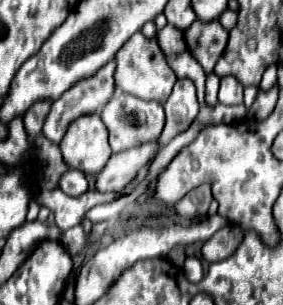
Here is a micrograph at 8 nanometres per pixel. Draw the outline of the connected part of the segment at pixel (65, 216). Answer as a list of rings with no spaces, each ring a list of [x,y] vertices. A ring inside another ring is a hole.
[[[55,188],[55,190],[43,190],[41,194],[41,204],[45,204],[53,216],[55,216],[55,224],[61,232],[67,232],[69,228],[81,224],[83,216],[97,204],[101,202],[111,202],[113,198],[117,198],[117,194],[109,192],[109,194],[101,194],[101,192],[85,192],[77,198],[67,196],[63,190]]]

